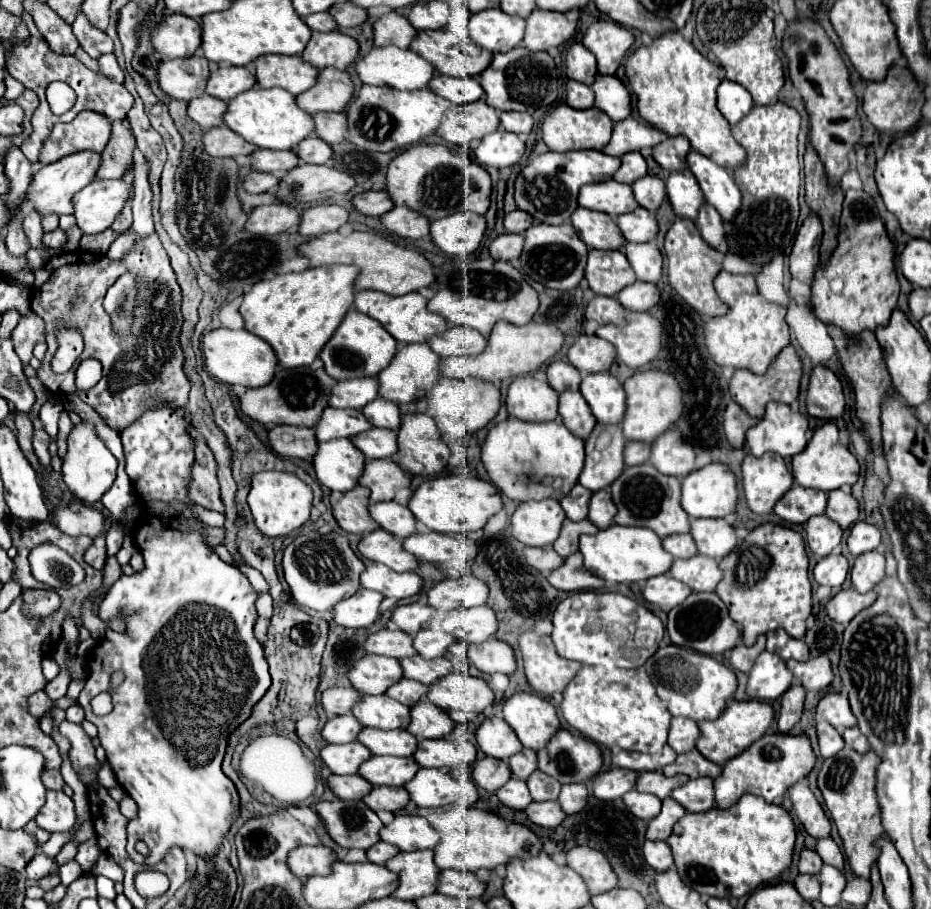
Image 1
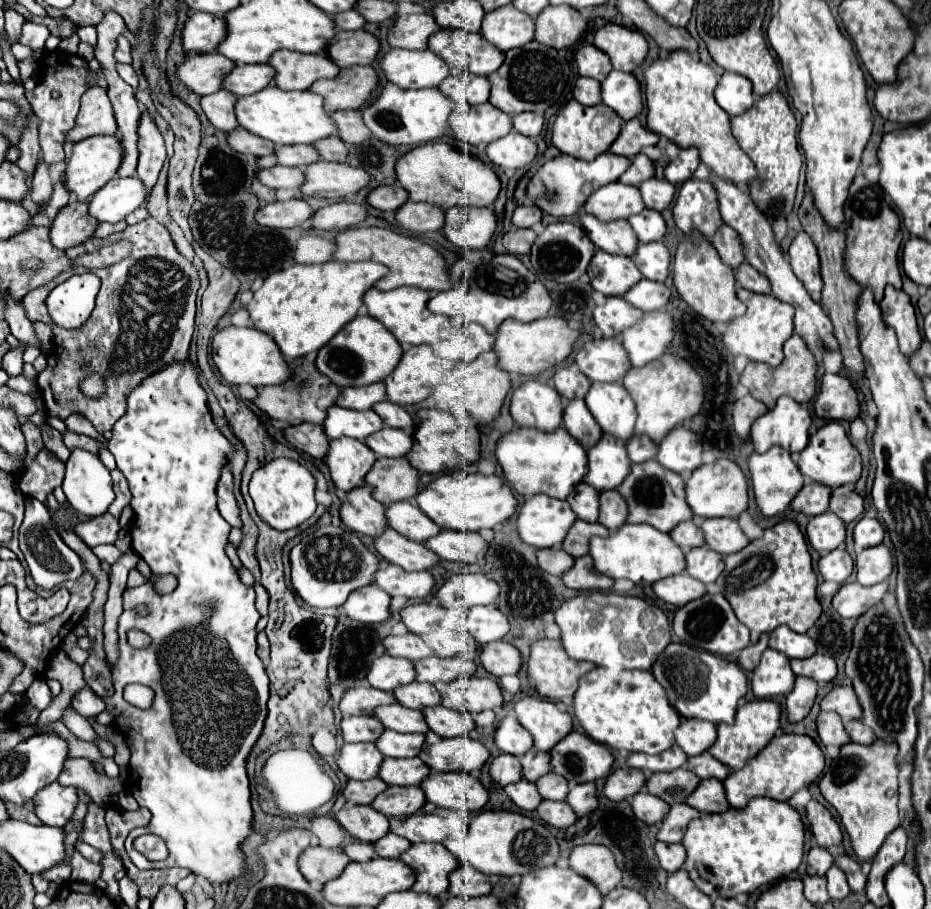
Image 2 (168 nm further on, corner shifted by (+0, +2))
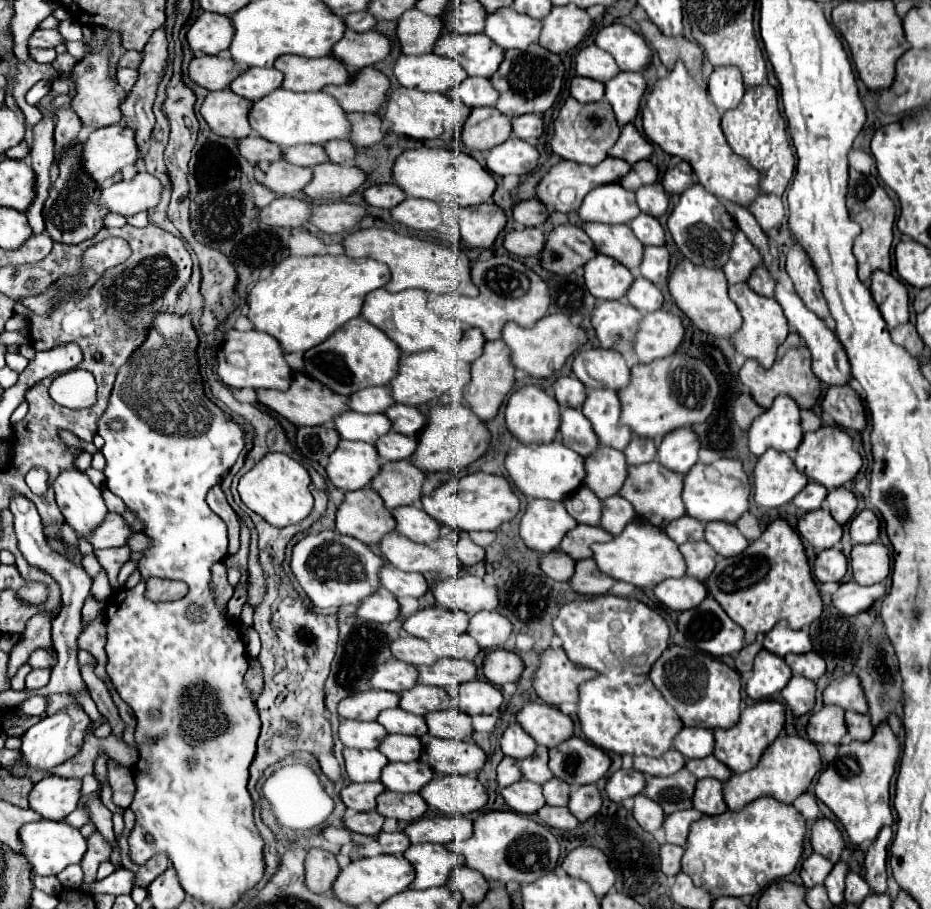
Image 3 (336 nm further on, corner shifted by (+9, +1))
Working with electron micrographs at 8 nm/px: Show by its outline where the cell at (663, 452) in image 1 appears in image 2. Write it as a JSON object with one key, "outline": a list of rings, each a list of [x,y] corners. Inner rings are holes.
{"outline":[[[674,427],[658,445],[658,463],[668,467],[670,471],[694,471],[702,465],[702,443],[700,437],[686,429]]]}

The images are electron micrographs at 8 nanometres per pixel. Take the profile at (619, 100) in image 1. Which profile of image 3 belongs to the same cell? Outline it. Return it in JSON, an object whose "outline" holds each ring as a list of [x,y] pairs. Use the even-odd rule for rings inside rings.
{"outline":[[[619,72],[609,82],[605,82],[605,98],[611,104],[619,126],[635,120],[645,86],[645,78],[635,72]]]}

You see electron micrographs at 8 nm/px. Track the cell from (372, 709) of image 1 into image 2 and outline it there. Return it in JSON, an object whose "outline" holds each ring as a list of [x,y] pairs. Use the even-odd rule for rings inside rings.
{"outline":[[[400,703],[378,707],[374,715],[384,723],[386,729],[394,729],[398,733],[428,733],[430,731],[422,711],[406,709]]]}

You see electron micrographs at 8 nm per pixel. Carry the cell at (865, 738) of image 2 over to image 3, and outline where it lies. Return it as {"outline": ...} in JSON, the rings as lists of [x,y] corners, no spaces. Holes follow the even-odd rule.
{"outline":[[[845,712],[845,724],[847,724],[847,732],[853,740],[865,742],[873,736],[873,726],[869,722],[869,716],[865,716],[865,714]]]}

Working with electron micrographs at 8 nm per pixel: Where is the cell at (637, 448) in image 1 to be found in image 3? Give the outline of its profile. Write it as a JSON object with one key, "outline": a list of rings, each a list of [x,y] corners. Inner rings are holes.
{"outline":[[[633,436],[631,442],[627,444],[627,448],[623,450],[627,464],[645,464],[655,460],[657,456],[657,448],[655,442],[651,438],[641,438],[641,436]]]}

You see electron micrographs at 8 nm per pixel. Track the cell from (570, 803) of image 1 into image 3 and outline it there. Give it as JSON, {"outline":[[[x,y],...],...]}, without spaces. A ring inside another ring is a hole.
{"outline":[[[587,784],[587,786],[573,788],[571,790],[571,796],[569,796],[567,808],[571,810],[571,814],[575,814],[575,818],[579,822],[585,822],[593,814],[597,814],[599,808],[601,808],[599,788],[595,784]]]}

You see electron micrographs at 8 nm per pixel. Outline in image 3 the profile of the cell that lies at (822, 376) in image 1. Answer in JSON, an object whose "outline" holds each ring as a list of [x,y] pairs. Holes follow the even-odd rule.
{"outline":[[[843,384],[843,386],[829,386],[823,400],[821,400],[823,414],[831,416],[839,426],[849,430],[863,430],[867,424],[863,402],[859,394]]]}

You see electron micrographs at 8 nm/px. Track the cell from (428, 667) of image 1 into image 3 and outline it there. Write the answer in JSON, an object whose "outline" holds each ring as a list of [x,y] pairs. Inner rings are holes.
{"outline":[[[441,658],[431,666],[417,668],[419,682],[429,686],[459,686],[475,678],[475,664],[469,660],[455,660],[455,658]]]}

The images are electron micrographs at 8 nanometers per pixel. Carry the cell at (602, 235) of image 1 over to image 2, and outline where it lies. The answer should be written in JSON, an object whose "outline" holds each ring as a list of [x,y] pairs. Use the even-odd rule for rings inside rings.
{"outline":[[[582,213],[580,223],[582,223],[586,235],[592,239],[592,243],[602,251],[632,257],[638,249],[636,233],[632,231],[630,223],[624,221],[624,219],[620,219],[620,221],[600,221],[594,215]]]}

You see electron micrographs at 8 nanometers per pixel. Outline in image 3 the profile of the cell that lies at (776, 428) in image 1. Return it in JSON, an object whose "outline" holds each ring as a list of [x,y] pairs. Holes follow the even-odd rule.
{"outline":[[[777,396],[773,406],[769,410],[765,410],[759,418],[753,420],[751,428],[749,428],[749,450],[755,456],[761,456],[767,448],[775,448],[777,452],[789,452],[789,450],[797,450],[797,446],[803,440],[803,432],[801,432],[801,418],[799,418],[799,406],[795,404],[795,400],[791,400],[789,396]]]}

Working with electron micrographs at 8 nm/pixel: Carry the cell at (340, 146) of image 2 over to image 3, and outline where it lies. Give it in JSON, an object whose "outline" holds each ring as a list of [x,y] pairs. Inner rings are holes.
{"outline":[[[329,140],[323,144],[327,156],[335,164],[347,164],[355,158],[355,146],[349,140]]]}

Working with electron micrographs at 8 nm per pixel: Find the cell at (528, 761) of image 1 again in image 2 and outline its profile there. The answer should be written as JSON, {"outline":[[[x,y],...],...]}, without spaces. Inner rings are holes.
{"outline":[[[532,749],[526,755],[522,755],[520,761],[522,761],[522,775],[528,781],[538,781],[542,775],[552,771],[550,753],[544,753],[538,749]]]}

